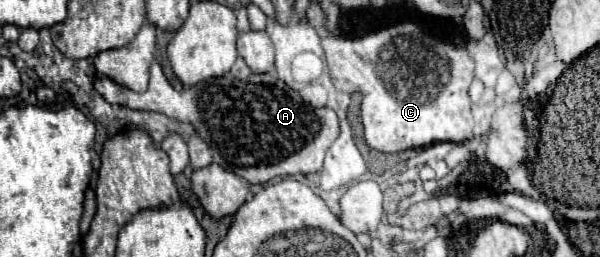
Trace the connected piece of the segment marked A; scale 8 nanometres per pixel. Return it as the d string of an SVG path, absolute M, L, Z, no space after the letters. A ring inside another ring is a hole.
M155 61L151 63L151 83L145 93L135 93L107 77L97 77L95 89L107 103L157 111L177 121L191 123L213 149L213 161L249 183L267 183L281 175L321 171L327 149L339 137L339 119L333 109L315 109L303 103L297 91L269 73L249 75L245 81L227 73L209 83L199 83L193 89L175 91L165 79L161 65Z

